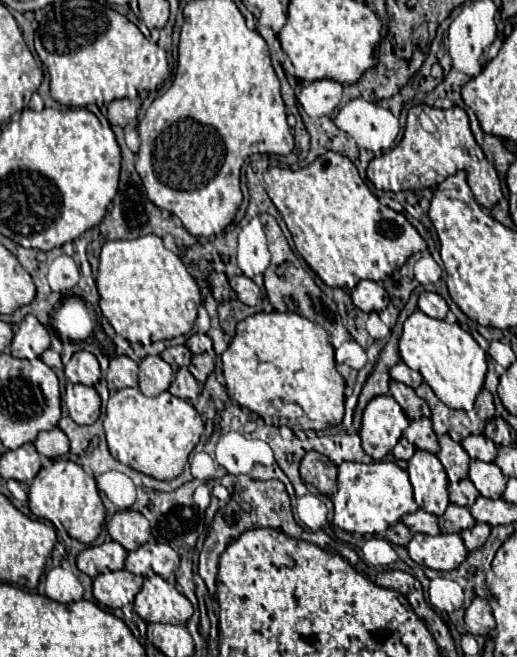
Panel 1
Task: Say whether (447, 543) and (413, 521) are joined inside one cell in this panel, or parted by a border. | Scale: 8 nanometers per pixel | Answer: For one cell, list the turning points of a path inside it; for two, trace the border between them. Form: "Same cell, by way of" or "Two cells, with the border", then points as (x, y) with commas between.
Two cells, with the border (413, 535), (420, 533), (429, 534), (430, 536), (437, 536), (441, 533)

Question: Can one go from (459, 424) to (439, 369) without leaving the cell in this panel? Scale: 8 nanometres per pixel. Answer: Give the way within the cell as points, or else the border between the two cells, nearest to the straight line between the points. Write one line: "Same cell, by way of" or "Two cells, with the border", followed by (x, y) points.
Two cells, with the border (423, 383), (428, 384), (438, 397), (438, 400), (446, 404), (448, 408), (464, 410), (466, 412), (473, 408)

